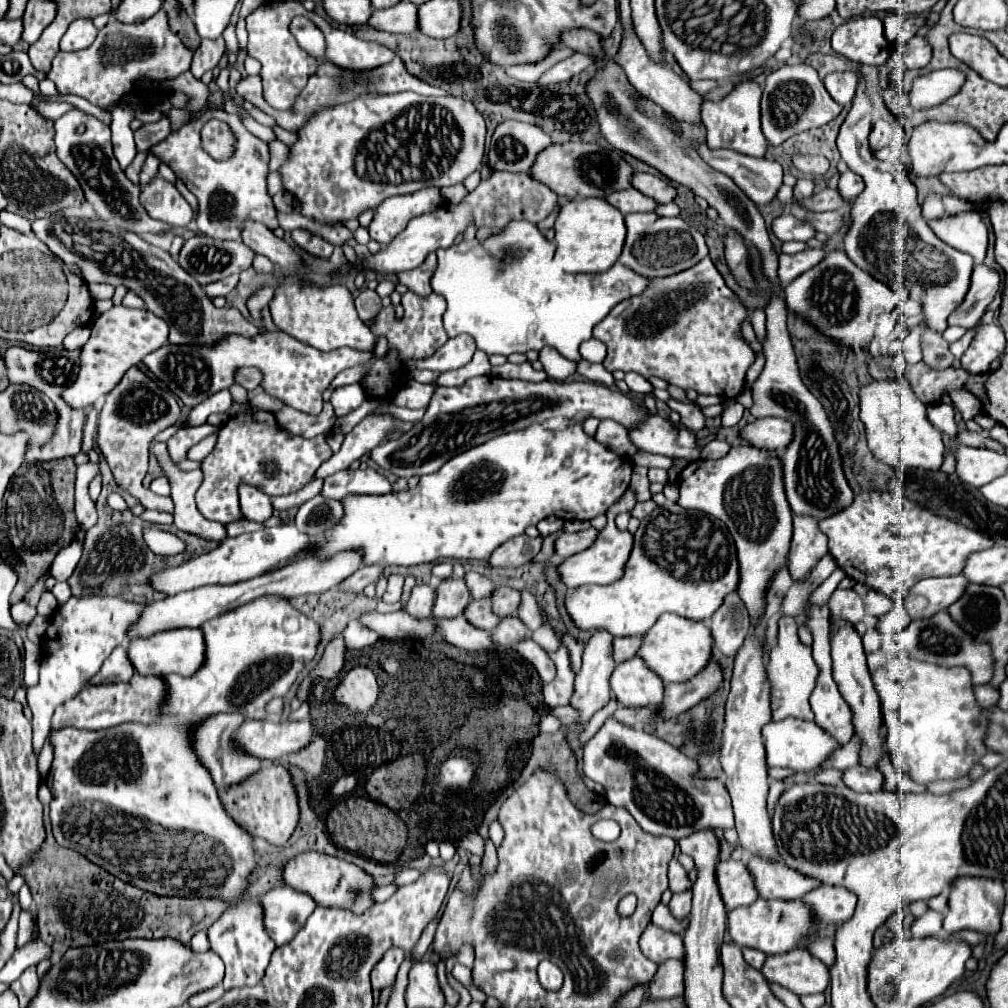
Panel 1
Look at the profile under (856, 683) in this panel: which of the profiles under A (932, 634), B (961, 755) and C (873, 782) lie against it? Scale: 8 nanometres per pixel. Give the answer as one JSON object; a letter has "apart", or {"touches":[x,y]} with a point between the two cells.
{"A":"apart","B":{"touches":[881,714]},"C":{"touches":[868,767]}}

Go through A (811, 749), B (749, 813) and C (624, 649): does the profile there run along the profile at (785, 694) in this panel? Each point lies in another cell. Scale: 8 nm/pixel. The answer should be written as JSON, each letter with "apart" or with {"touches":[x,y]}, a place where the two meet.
{"A":{"touches":[793,717]},"B":{"touches":[769,686]},"C":"apart"}

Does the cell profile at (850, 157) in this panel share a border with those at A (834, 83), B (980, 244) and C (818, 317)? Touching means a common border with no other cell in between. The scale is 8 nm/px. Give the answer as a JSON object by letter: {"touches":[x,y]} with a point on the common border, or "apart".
{"A":{"touches":[856,90]},"B":{"touches":[948,244]},"C":{"touches":[856,264]}}

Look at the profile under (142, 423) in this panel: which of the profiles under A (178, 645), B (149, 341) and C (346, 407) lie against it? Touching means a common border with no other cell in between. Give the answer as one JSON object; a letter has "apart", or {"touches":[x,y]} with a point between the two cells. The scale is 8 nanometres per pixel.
{"A":"apart","B":{"touches":[120,380]},"C":"apart"}

